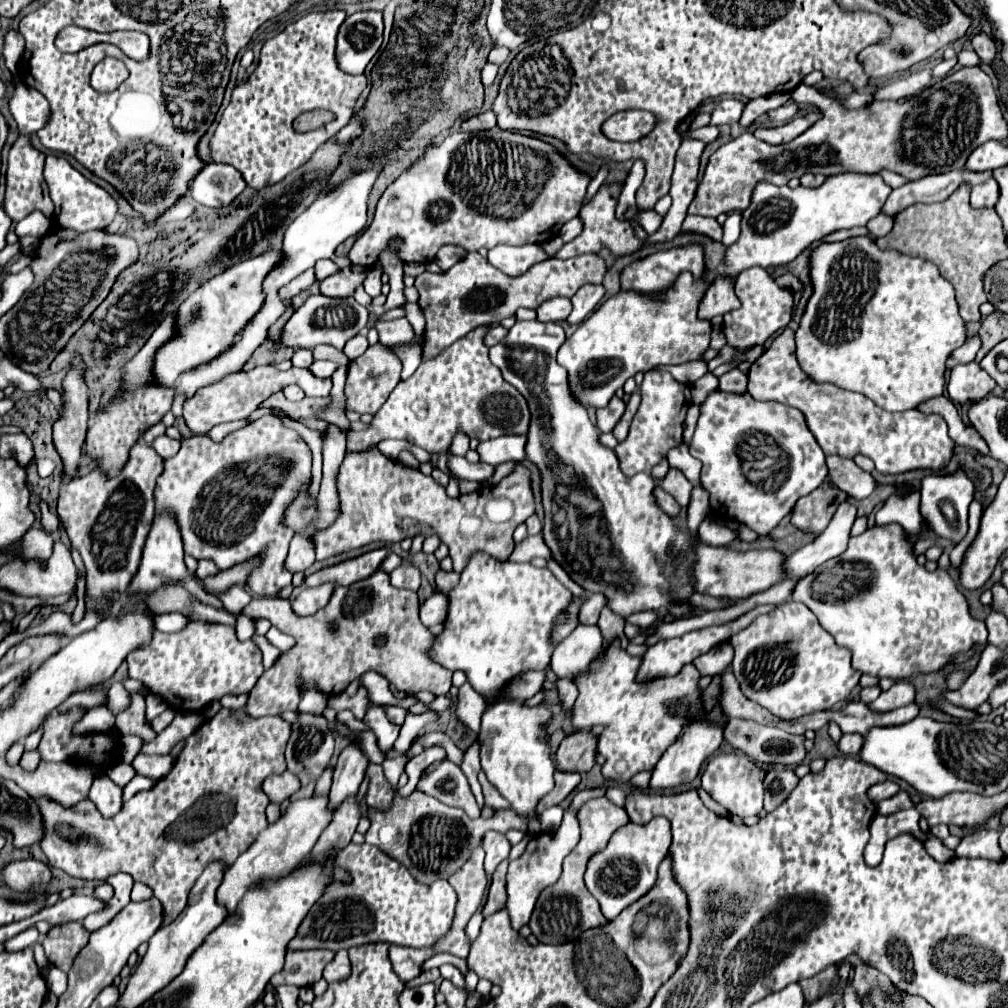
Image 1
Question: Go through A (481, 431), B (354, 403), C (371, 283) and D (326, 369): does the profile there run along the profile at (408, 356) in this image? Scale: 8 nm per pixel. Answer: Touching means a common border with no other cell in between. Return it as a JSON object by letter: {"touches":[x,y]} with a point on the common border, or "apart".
{"A":{"touches":[413,373]},"B":{"touches":[400,361]},"C":"apart","D":"apart"}

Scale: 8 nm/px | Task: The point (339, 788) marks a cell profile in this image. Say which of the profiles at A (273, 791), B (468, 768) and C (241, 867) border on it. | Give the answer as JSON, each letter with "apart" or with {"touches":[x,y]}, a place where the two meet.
{"A":"apart","B":"apart","C":{"touches":[329,802]}}

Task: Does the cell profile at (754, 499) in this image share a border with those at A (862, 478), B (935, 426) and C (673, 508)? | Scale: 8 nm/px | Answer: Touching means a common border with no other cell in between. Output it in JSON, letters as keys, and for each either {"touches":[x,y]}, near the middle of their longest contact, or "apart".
{"A":{"touches":[826,466]},"B":{"touches":[796,409]},"C":"apart"}

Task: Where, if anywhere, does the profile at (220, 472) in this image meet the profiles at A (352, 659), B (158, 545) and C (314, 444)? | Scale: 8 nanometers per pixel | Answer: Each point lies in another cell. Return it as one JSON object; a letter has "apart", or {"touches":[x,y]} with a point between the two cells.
{"A":{"touches":[265,595]},"B":{"touches":[178,526]},"C":{"touches":[305,443]}}

